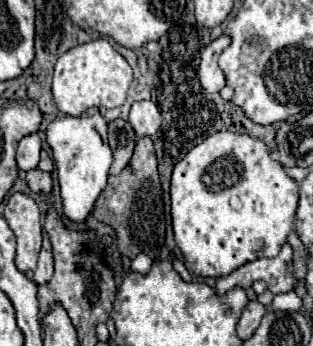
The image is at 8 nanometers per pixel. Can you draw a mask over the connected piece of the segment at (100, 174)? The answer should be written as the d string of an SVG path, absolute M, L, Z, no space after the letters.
M100 113L86 117L56 117L46 127L46 141L52 149L52 157L58 169L64 215L74 223L82 223L104 191L108 169L112 165L112 151L106 141L106 121Z

